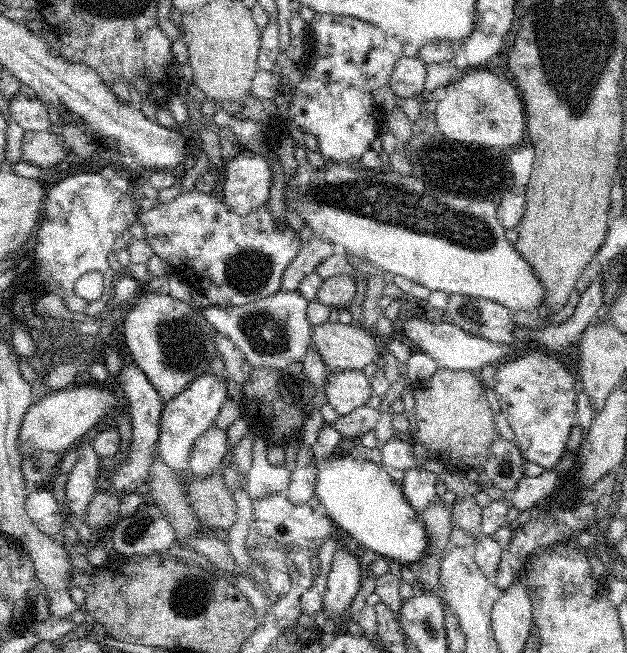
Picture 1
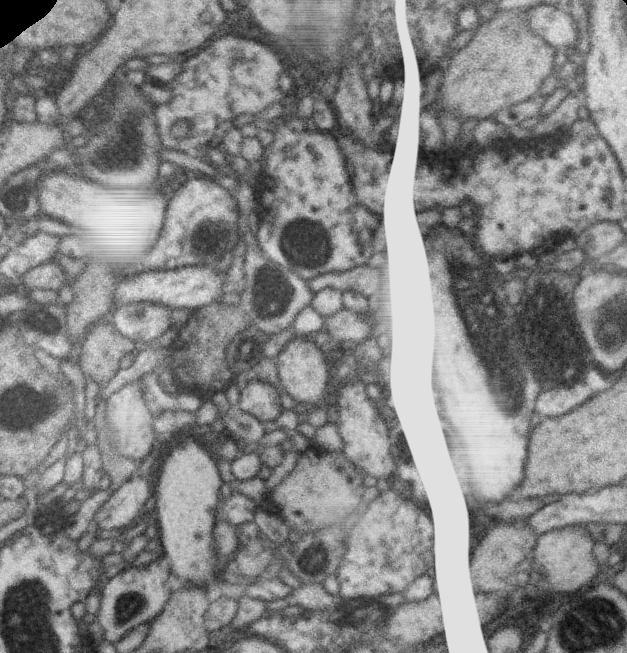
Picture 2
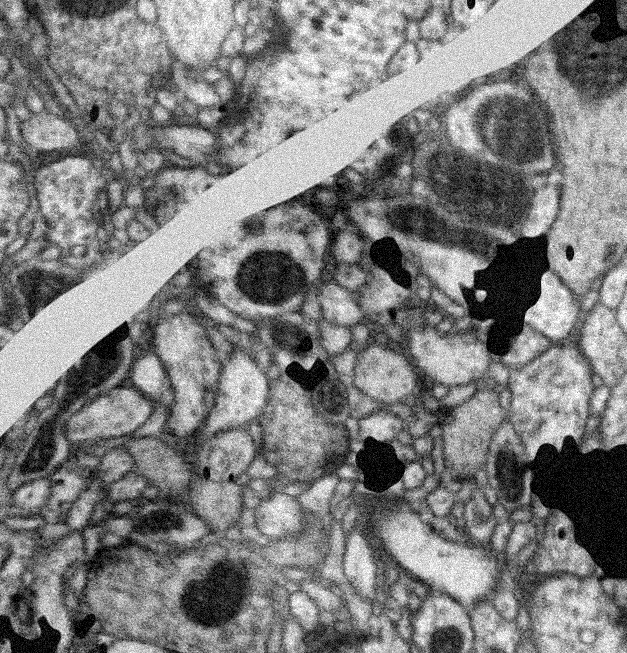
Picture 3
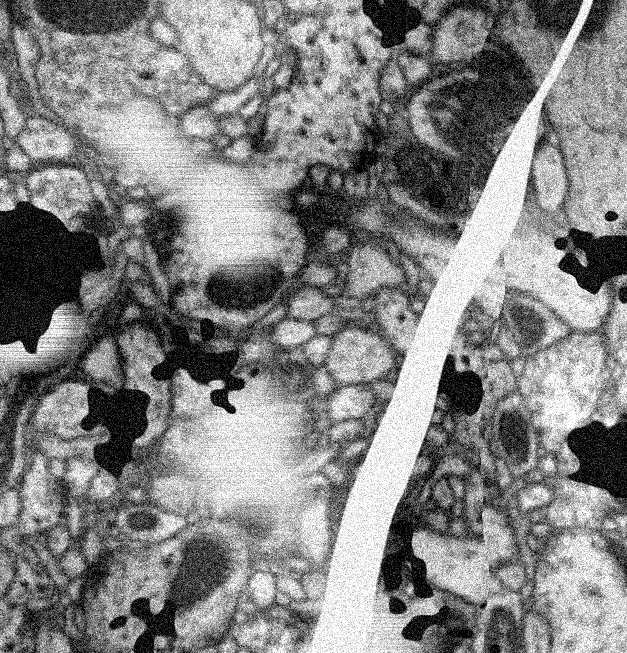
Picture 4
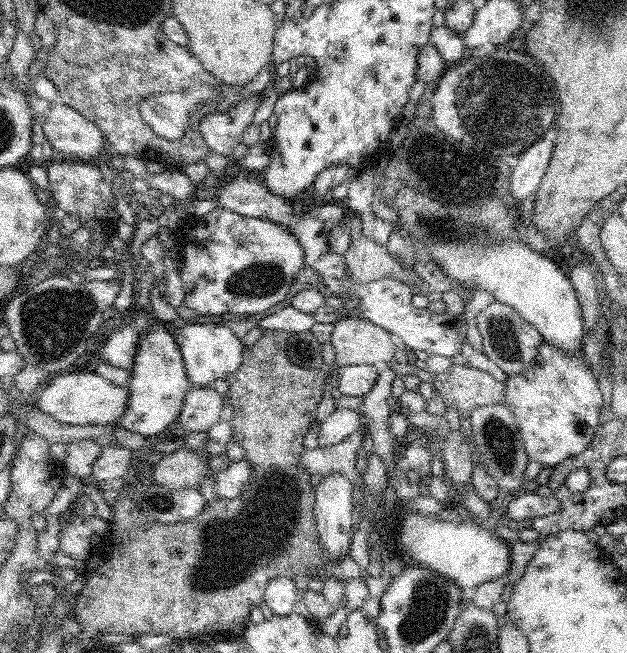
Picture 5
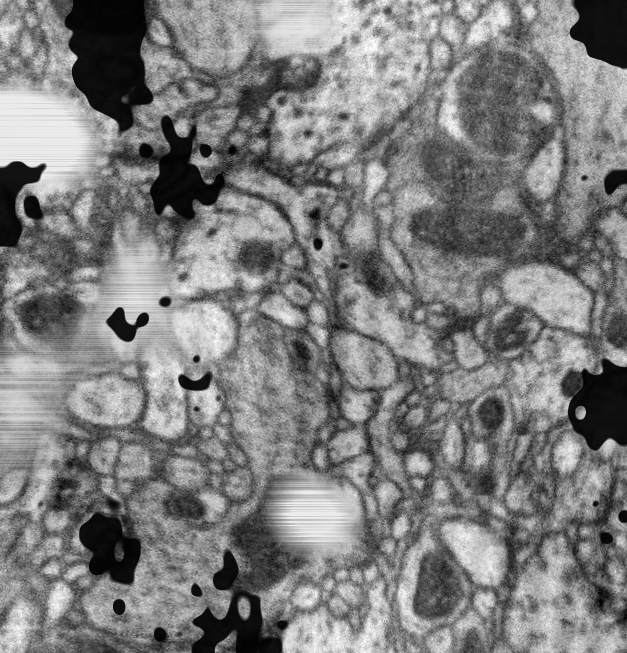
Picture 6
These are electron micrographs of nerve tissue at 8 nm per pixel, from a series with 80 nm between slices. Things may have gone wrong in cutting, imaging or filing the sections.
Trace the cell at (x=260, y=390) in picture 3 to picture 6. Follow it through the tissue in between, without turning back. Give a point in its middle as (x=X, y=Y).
(x=206, y=331)

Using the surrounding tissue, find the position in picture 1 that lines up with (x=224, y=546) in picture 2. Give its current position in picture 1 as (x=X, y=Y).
(x=440, y=515)

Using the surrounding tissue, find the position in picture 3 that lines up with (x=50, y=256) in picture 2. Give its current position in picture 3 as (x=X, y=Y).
(x=109, y=476)

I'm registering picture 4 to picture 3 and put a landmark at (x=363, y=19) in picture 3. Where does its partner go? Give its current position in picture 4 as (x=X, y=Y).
(x=353, y=38)

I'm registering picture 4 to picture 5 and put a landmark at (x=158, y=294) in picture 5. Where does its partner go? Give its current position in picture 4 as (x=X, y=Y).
(x=144, y=294)

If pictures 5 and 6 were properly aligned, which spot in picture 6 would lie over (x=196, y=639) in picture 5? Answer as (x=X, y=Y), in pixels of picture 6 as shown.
(x=227, y=647)

